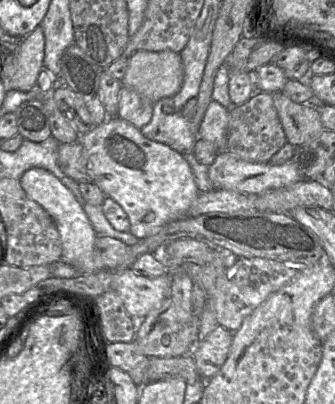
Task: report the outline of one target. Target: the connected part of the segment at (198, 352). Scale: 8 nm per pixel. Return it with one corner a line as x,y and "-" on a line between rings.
219,325
204,340
198,341
197,336
191,355
202,379
210,379
219,372
228,358
233,334

